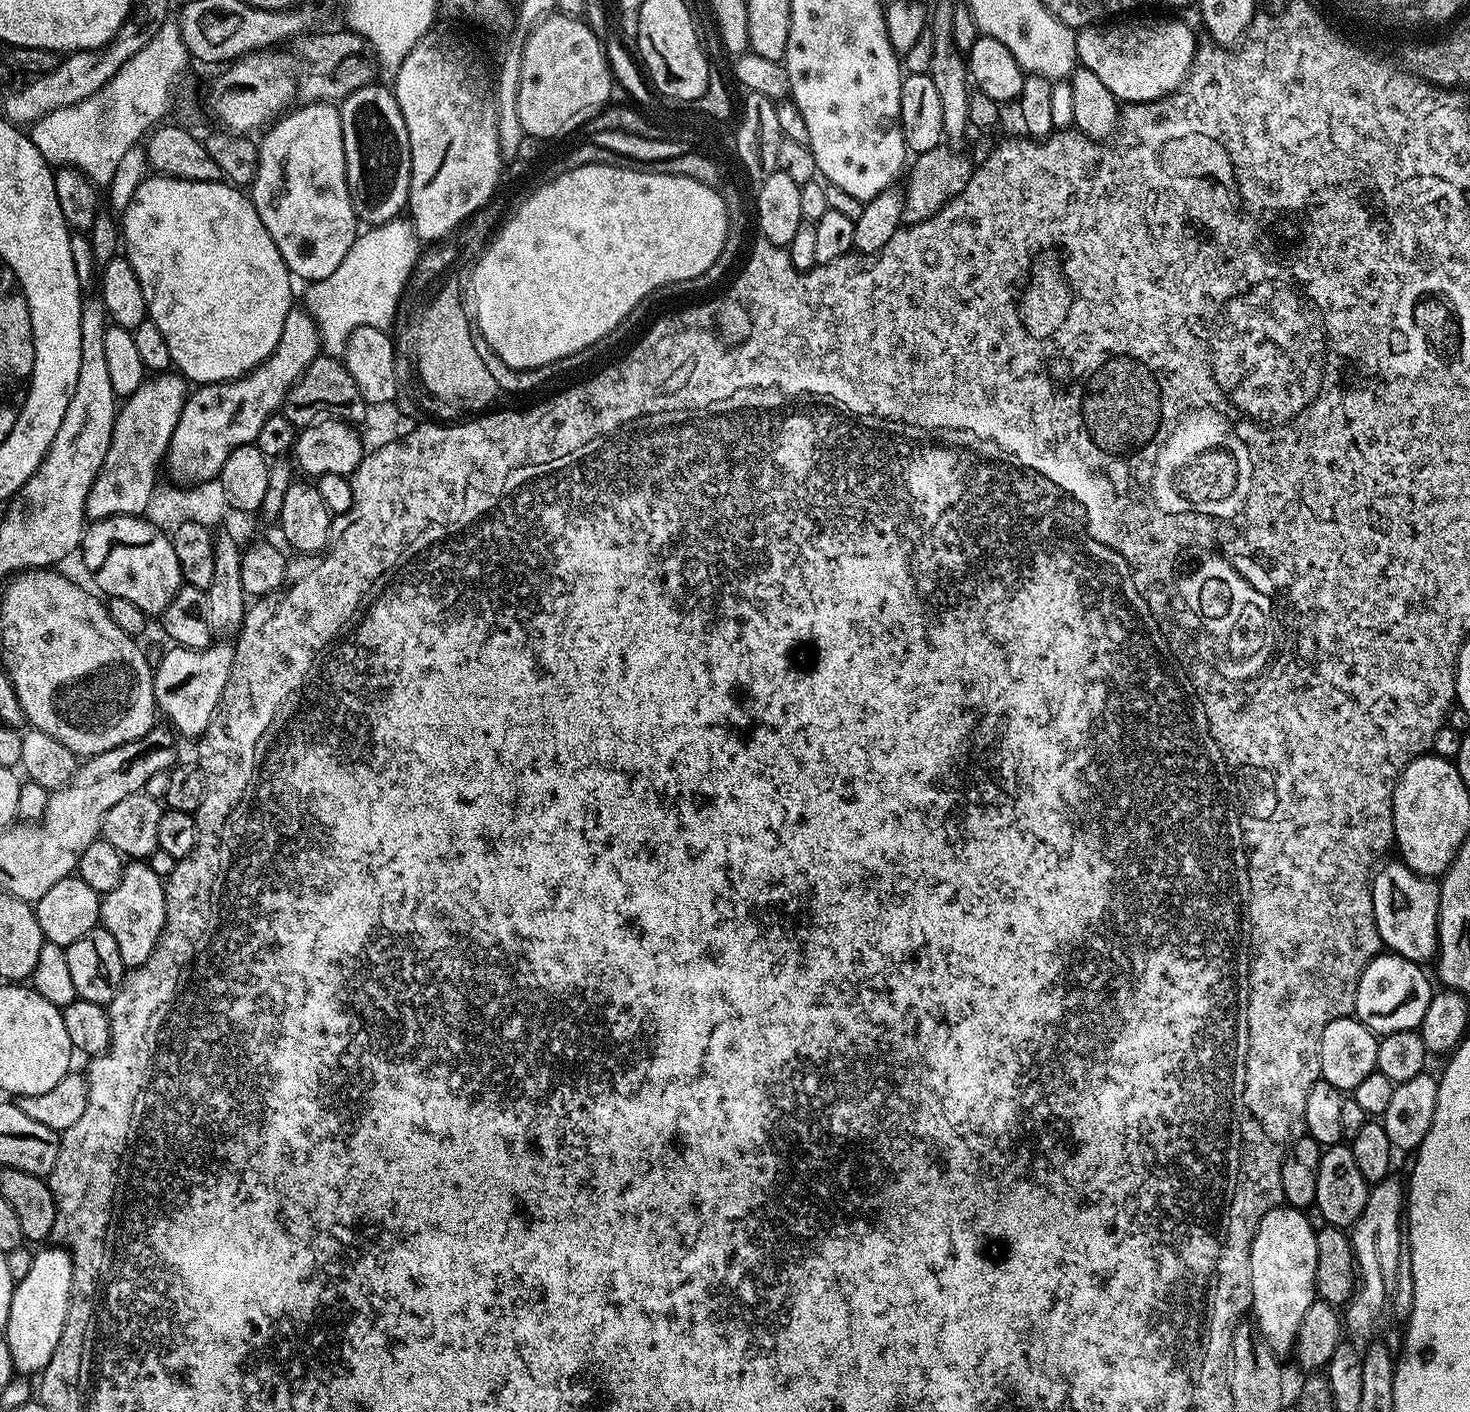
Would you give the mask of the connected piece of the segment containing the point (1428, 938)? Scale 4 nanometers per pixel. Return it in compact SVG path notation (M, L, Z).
M1404 863L1388 864L1371 877L1372 909L1381 945L1389 953L1417 962L1431 961L1438 952L1440 886L1435 879L1419 876Z

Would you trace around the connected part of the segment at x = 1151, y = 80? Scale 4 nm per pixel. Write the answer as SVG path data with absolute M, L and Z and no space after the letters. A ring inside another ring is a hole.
M1160 20L1157 24L1120 24L1124 22L1108 22L1103 26L1089 26L1079 29L1076 32L1076 58L1083 67L1094 70L1094 75L1105 84L1106 90L1110 90L1117 101L1129 104L1142 104L1149 100L1158 100L1162 96L1167 96L1179 89L1188 79L1188 71L1192 68L1192 59L1196 56L1196 46L1198 37L1187 28L1180 20Z

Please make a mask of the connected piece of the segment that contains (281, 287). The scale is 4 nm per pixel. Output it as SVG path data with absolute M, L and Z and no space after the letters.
M152 174L147 177L134 192L129 205L122 211L122 248L126 259L138 274L138 286L142 286L142 298L147 319L162 330L162 338L166 338L166 346L170 346L170 358L185 380L196 386L205 384L223 384L225 380L239 380L264 361L278 346L278 338L282 338L282 326L286 322L286 314L294 306L292 300L292 283L294 277L289 272L282 254L278 254L278 246L274 246L274 238L262 226L262 218L258 218L258 210L252 205L251 199L244 196L239 187L228 182L214 180L179 180L173 176Z

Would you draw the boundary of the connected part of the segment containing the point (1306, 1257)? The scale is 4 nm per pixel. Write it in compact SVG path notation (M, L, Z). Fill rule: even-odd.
M1281 1206L1271 1208L1261 1220L1250 1250L1250 1278L1252 1279L1251 1315L1277 1357L1291 1353L1296 1347L1298 1326L1306 1310L1317 1300L1316 1267L1318 1246L1316 1233L1310 1230L1303 1211Z

